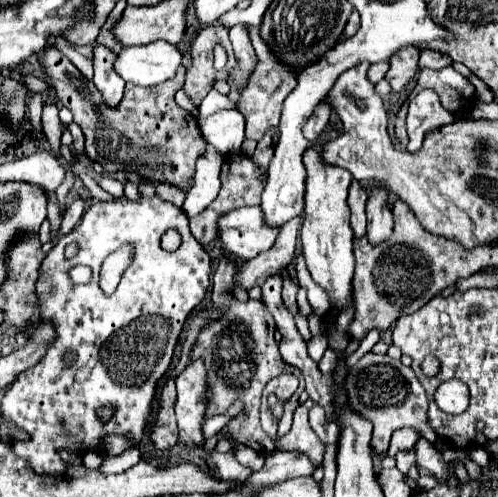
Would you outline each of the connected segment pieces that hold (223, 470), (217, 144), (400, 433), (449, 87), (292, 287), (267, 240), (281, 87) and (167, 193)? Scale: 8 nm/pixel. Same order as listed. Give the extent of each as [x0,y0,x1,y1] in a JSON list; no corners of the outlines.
[[208,452,252,480],[200,110,244,156],[388,428,420,456],[412,66,474,112],[280,268,298,314],[218,206,276,260],[236,24,298,140],[156,184,186,208]]

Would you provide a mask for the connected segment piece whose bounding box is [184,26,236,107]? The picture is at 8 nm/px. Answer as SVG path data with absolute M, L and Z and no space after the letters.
M208 26L204 30L198 32L198 36L192 40L192 66L186 70L186 82L184 82L184 90L186 94L192 98L194 104L198 107L204 96L212 90L216 80L226 80L230 70L234 68L234 54L232 54L232 46L228 48L230 52L230 60L228 60L228 68L224 70L214 70L212 66L212 48L216 44L222 46L230 46L228 40L228 30L224 26Z

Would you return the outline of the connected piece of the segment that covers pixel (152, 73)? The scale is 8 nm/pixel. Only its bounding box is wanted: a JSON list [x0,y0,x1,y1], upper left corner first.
[114,42,182,86]

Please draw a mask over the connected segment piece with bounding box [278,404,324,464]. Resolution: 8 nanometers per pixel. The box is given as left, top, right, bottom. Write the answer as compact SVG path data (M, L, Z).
M303 404L297 407L293 415L292 430L282 440L278 440L278 450L298 450L308 454L314 464L322 464L324 444L310 428L308 414L309 410Z

